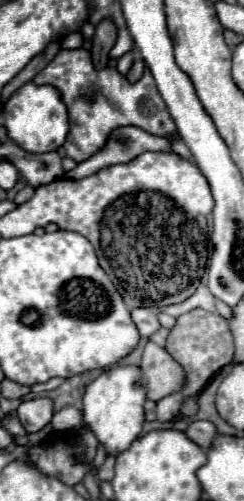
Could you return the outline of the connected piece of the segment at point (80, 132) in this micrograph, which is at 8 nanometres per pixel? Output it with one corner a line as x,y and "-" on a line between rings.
77,48
77,50
61,50
33,78
33,82
39,86
49,84
61,92
61,98
69,112
69,124
71,124
63,148
67,156
73,158
75,162
83,162
91,158
95,152
99,152
105,146
109,134
121,126
137,126
149,134
165,136
169,140
179,138
175,122
169,116
169,110
161,94
157,92
157,86
149,68
145,68
141,80
131,84
115,68
97,70
91,62
91,52
87,52
85,48

